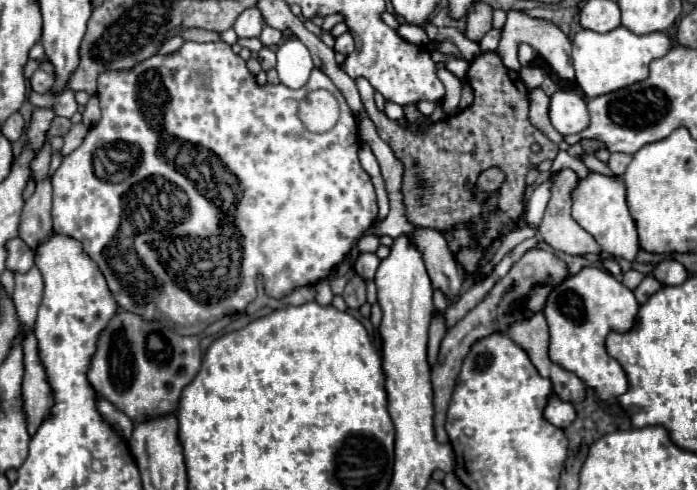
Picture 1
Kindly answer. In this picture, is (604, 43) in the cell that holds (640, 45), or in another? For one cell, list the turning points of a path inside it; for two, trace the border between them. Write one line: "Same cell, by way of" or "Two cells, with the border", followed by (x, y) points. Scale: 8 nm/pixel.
Same cell, by way of (622, 47)

